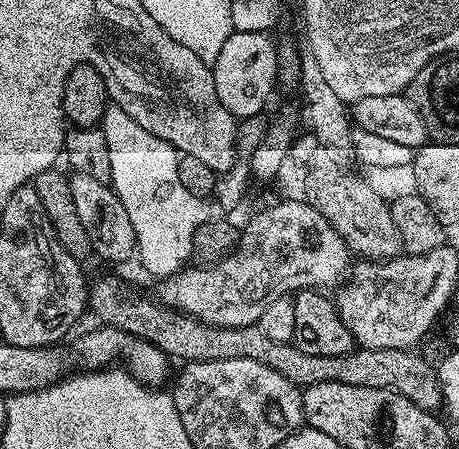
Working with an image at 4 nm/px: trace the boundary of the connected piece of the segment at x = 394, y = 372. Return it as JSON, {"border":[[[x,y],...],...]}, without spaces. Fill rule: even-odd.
{"border":[[[98,277],[89,282],[88,285],[88,309],[92,314],[95,313],[99,317],[103,326],[119,329],[124,331],[129,337],[138,337],[141,341],[152,343],[160,352],[166,354],[167,358],[178,360],[178,363],[185,363],[187,361],[215,361],[216,359],[256,359],[256,363],[264,363],[264,367],[272,367],[272,371],[280,371],[280,375],[284,375],[284,379],[288,379],[288,383],[305,387],[307,385],[315,385],[316,383],[348,383],[348,387],[376,387],[377,389],[387,389],[393,393],[404,395],[404,399],[408,399],[412,403],[416,403],[416,407],[421,409],[428,409],[431,411],[438,411],[442,409],[442,392],[440,391],[440,383],[438,382],[438,370],[433,364],[429,365],[422,357],[417,357],[417,352],[407,351],[405,349],[363,349],[361,347],[355,348],[353,351],[345,353],[344,355],[308,355],[308,351],[300,351],[292,343],[288,345],[280,343],[272,343],[272,339],[268,339],[268,335],[264,335],[264,331],[260,331],[257,325],[249,325],[248,327],[216,327],[215,325],[206,325],[202,321],[198,321],[195,317],[189,317],[187,313],[177,313],[175,309],[167,309],[165,305],[159,303],[157,300],[151,299],[149,301],[146,297],[129,297],[126,294],[126,285],[118,277]]]}

